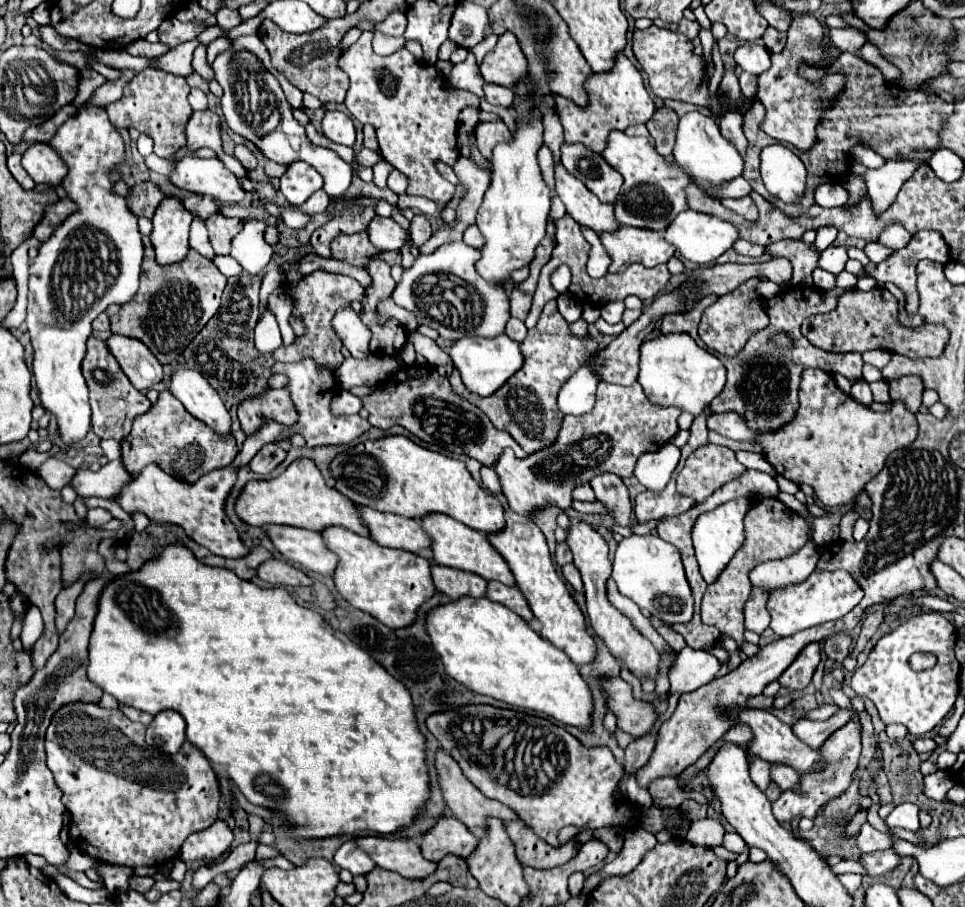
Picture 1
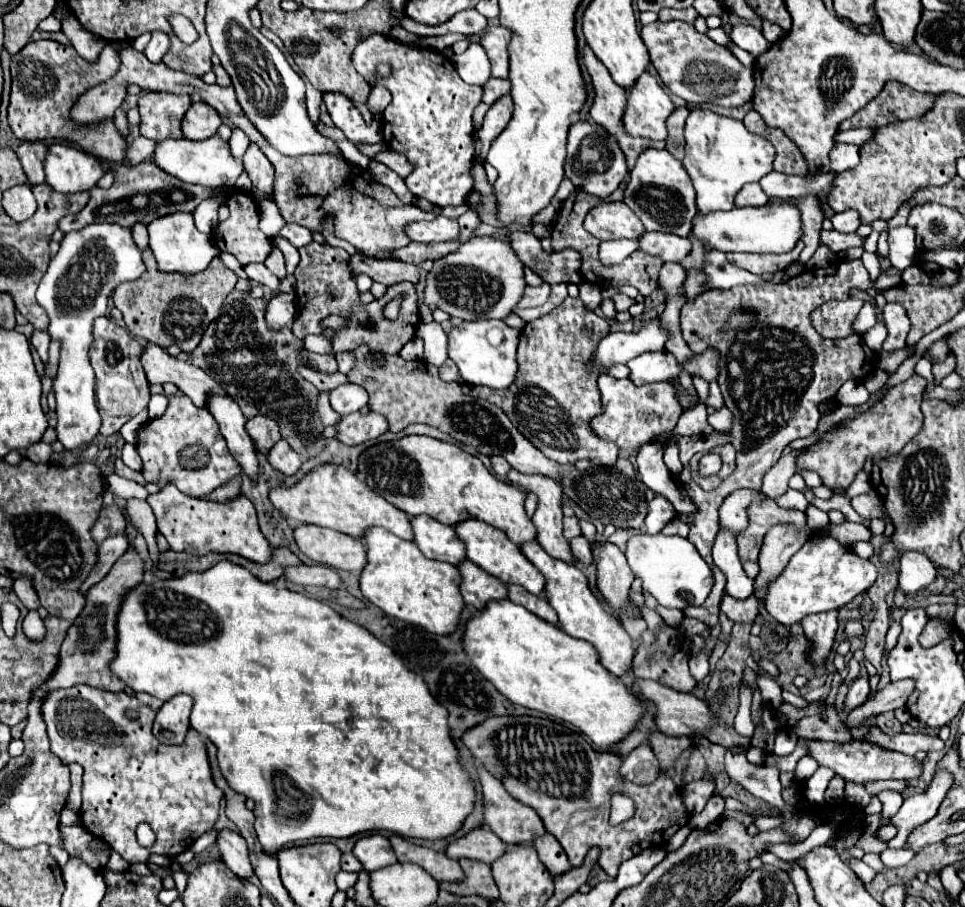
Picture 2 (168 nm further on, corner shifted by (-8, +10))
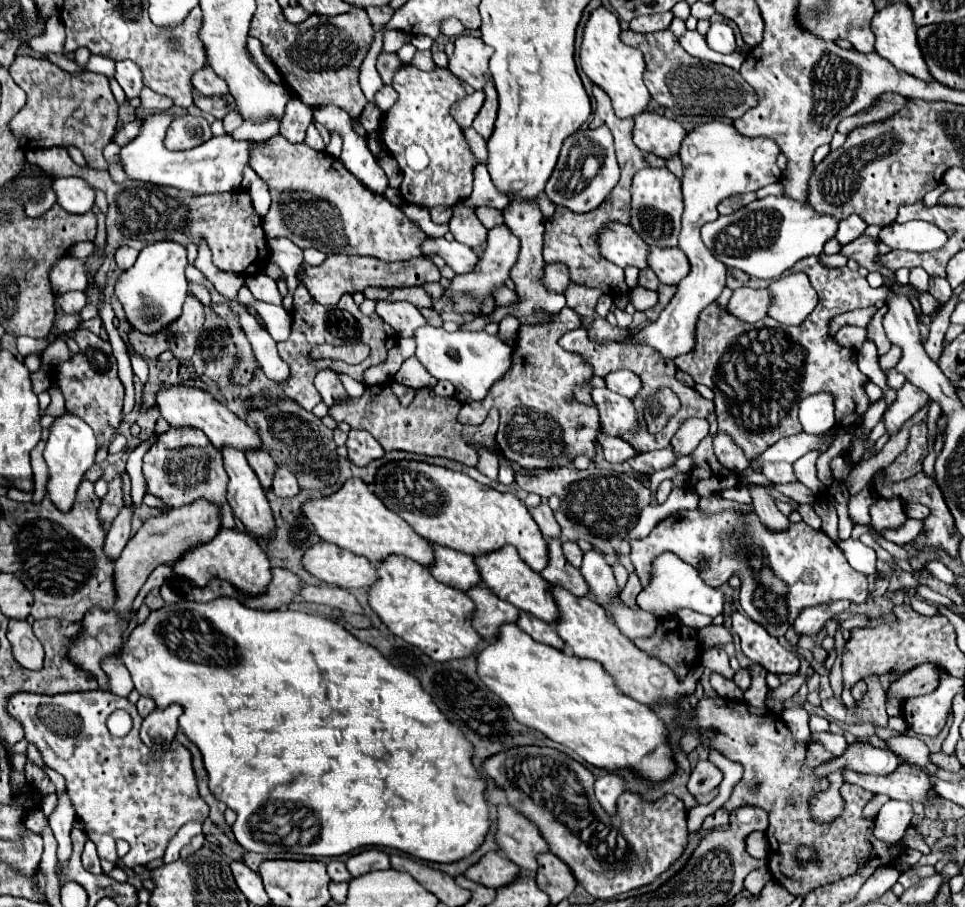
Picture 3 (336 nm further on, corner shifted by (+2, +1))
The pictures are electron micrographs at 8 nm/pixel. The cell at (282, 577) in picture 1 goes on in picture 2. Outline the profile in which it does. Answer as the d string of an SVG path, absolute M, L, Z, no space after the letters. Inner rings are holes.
M300 564L300 566L286 568L284 578L294 584L302 584L302 586L326 586L330 590L342 588L342 580L336 574L336 570L328 566L320 566L320 564L314 564L314 566Z

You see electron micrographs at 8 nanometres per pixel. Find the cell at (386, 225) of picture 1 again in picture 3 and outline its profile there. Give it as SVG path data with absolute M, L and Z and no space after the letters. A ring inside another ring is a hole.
M426 237L420 245L422 255L432 257L438 255L446 261L448 267L454 269L454 273L466 273L474 267L474 261L478 261L478 257L472 253L472 249L468 245L462 245L458 241L446 241L444 237Z

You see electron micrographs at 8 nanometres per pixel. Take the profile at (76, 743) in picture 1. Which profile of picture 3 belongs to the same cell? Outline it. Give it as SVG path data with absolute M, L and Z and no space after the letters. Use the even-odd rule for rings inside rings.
M78 691L78 693L62 693L62 695L36 695L36 693L16 693L8 701L8 711L14 715L26 733L26 741L36 743L42 753L46 767L58 771L66 779L68 797L74 805L78 819L84 823L84 833L96 845L100 859L120 863L126 869L134 869L138 865L148 865L156 859L164 857L168 841L178 833L178 829L190 821L204 821L208 817L208 805L198 795L196 775L192 769L190 751L178 741L172 743L168 753L154 753L140 741L140 723L142 717L128 699L118 697L110 691ZM124 709L134 715L134 727L126 737L112 737L106 719L112 711ZM60 737L72 739L72 743L62 743ZM124 839L130 845L130 851L120 859L116 853L116 841Z

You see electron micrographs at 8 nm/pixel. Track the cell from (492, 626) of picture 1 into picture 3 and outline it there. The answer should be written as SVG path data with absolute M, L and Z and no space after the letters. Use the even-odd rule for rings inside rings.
M504 623L498 629L498 635L490 645L486 645L478 657L478 677L480 681L502 701L510 707L514 719L526 727L542 731L552 741L558 741L572 751L576 751L586 763L616 771L622 767L632 767L640 775L662 781L668 779L674 773L674 761L672 751L666 743L666 727L656 717L656 713L650 711L648 705L642 705L628 695L620 693L612 681L612 677L602 669L600 663L576 655L566 655L560 649L554 649L550 645L534 641L528 633L524 633L516 623Z

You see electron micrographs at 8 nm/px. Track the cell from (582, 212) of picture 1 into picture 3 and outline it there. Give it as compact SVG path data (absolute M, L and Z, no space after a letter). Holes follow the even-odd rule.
M612 221L610 225L604 225L598 233L598 251L602 257L612 261L618 267L636 265L644 269L648 245L642 241L642 237L630 227L620 221Z

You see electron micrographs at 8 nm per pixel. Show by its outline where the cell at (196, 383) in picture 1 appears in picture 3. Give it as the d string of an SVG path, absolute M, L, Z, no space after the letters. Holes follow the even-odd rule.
M224 445L220 449L222 457L224 457L224 469L230 477L230 483L228 483L228 503L234 511L234 515L248 527L248 531L264 537L264 535L270 535L274 531L274 517L270 513L270 505L266 501L266 495L264 495L264 489L262 485L258 483L258 477L256 473L252 471L252 467L248 465L246 457L242 451L238 449L232 449L230 445Z

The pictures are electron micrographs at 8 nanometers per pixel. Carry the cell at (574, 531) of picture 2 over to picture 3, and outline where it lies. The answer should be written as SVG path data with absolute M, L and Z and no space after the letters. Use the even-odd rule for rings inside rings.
M540 503L538 507L530 509L530 515L532 515L534 521L538 523L538 527L540 527L540 531L542 531L544 537L560 539L562 529L560 529L560 525L558 525L556 519L554 519L554 511L552 511L546 503Z

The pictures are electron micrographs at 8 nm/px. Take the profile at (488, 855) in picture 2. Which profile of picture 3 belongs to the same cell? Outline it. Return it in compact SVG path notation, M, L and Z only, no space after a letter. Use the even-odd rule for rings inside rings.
M490 851L478 863L470 865L464 871L464 877L474 883L496 889L498 885L508 885L520 873L522 871L518 869L518 865L514 865L506 855L502 855L500 851Z

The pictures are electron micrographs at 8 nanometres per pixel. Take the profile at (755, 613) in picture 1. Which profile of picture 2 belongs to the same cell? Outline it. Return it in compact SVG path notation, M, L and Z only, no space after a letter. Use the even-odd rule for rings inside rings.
M776 524L766 532L764 544L760 550L760 560L758 560L760 574L754 580L756 594L760 600L764 600L766 584L770 580L774 580L776 576L780 576L780 572L786 568L792 554L796 554L808 538L810 538L808 526L804 530L800 530L800 528L792 528L788 524Z

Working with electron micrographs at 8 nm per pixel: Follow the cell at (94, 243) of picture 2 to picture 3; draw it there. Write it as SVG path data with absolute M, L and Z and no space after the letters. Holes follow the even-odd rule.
M64 411L60 417L54 419L52 427L50 427L50 437L44 449L44 459L48 463L48 493L50 499L54 499L54 505L58 505L58 509L66 511L72 507L74 503L74 493L78 483L82 481L84 473L94 465L94 453L96 453L98 445L94 439L94 433L90 429L90 425L86 425L80 417L76 417L74 413Z

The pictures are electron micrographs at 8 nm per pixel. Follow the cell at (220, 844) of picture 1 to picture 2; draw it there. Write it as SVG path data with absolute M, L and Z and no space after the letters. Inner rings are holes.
M222 830L222 832L218 832L216 842L218 842L218 848L222 852L222 860L236 876L240 876L240 878L252 878L254 876L254 868L252 868L250 858L248 858L246 840L238 832Z

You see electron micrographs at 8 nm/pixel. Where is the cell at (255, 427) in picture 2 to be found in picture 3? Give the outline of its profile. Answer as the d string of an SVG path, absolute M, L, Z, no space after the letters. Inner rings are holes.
M248 449L246 459L248 459L250 467L254 469L254 473L258 475L262 487L268 489L272 485L272 475L274 475L274 469L276 469L276 463L270 457L270 453L266 453L264 449Z

